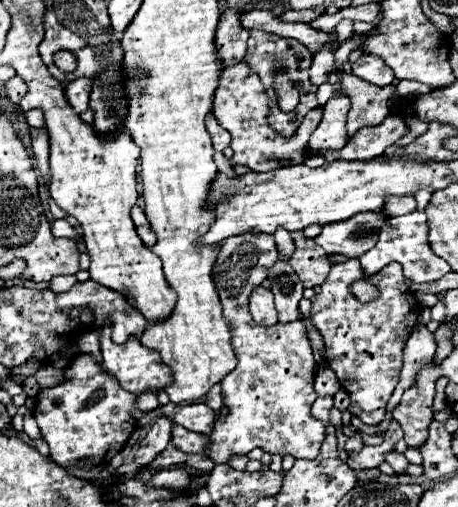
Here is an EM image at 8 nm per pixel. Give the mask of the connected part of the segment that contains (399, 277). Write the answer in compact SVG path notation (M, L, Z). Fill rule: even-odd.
M359 259L335 263L321 285L321 293L315 295L311 303L311 321L323 337L325 361L351 397L349 411L367 425L381 423L387 401L399 381L405 341L417 325L417 299L409 291L399 263L389 263L375 275L365 275ZM359 279L377 287L379 297L369 303L357 301L349 285Z

